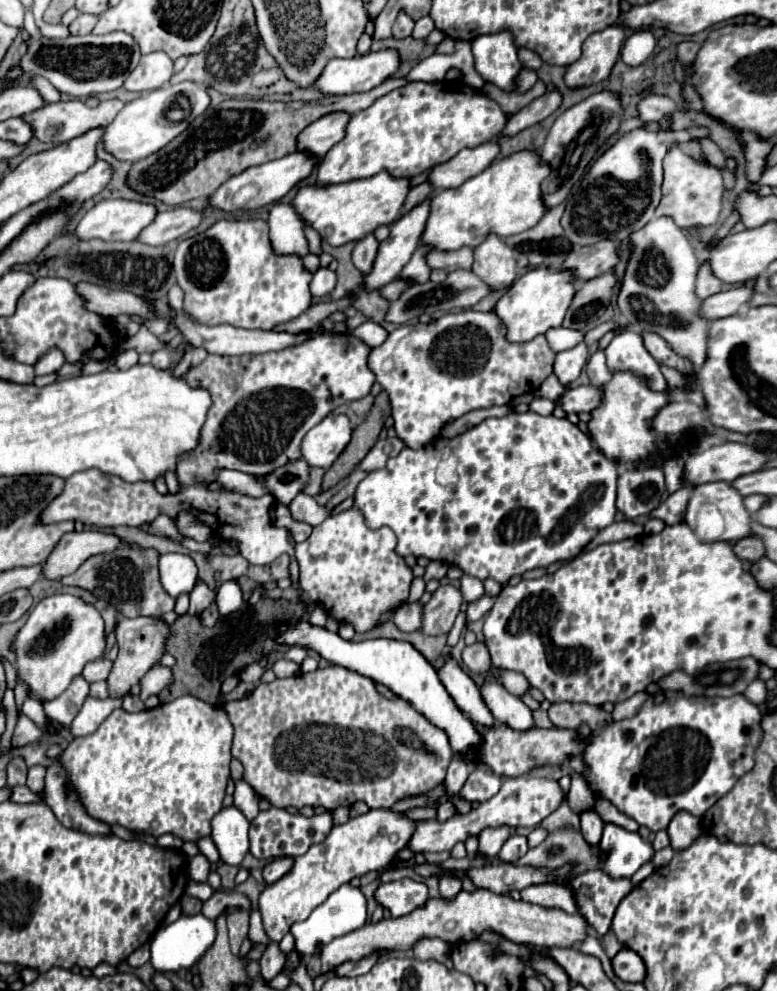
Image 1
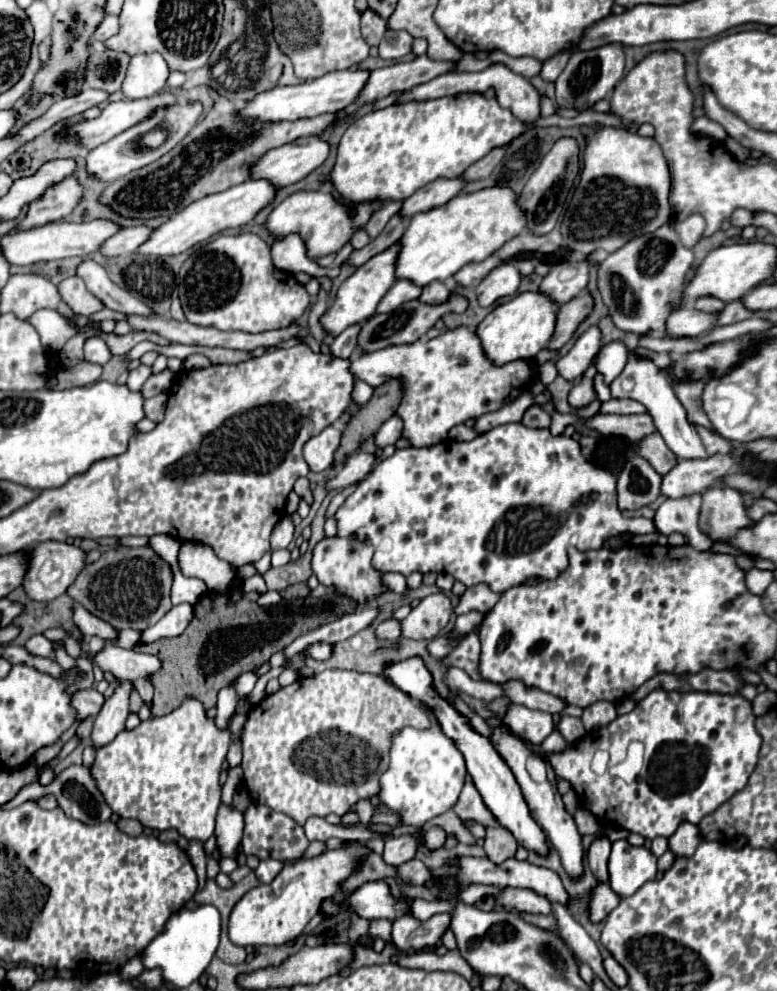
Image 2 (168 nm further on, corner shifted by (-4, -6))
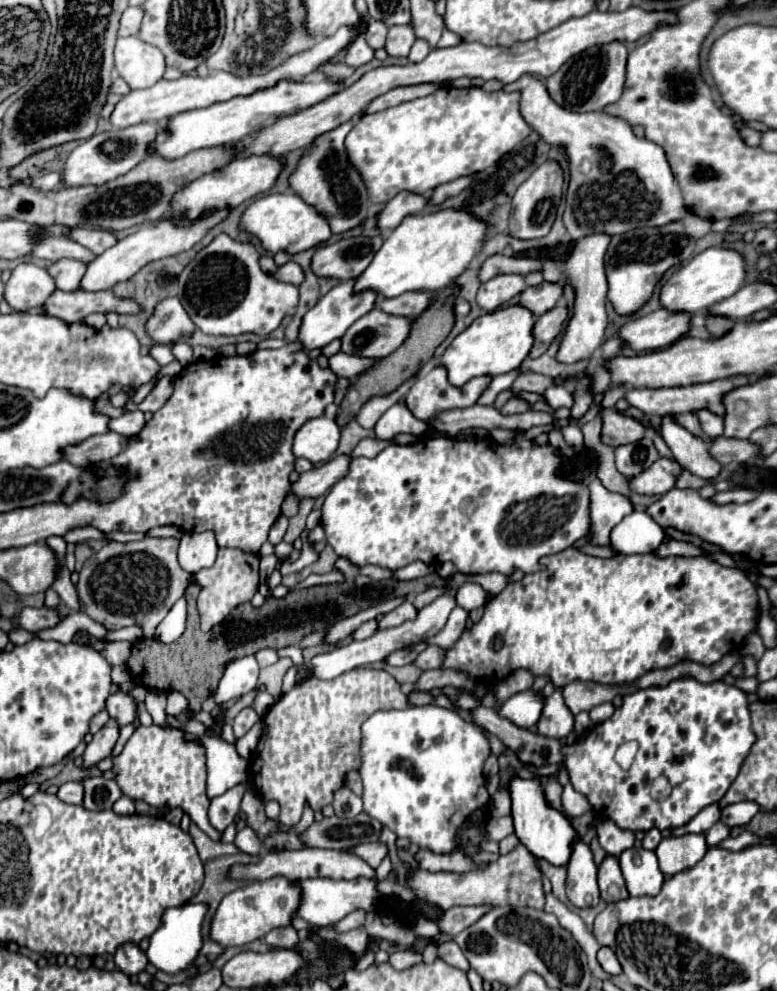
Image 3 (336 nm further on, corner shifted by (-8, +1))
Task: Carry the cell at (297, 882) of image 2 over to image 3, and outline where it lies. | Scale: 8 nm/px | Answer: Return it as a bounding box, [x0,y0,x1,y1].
[210,877,300,947]

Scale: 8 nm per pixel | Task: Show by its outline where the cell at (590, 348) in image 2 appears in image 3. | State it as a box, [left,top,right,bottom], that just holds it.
[556,233,610,363]

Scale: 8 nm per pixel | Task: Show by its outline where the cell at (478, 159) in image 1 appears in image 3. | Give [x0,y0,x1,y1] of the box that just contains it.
[378,193,430,229]

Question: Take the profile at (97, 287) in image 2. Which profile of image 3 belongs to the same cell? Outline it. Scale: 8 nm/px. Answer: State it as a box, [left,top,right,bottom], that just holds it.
[32,237,96,265]

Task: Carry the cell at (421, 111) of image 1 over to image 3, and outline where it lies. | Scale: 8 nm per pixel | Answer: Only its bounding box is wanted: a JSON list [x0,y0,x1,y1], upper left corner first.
[346,87,530,205]

